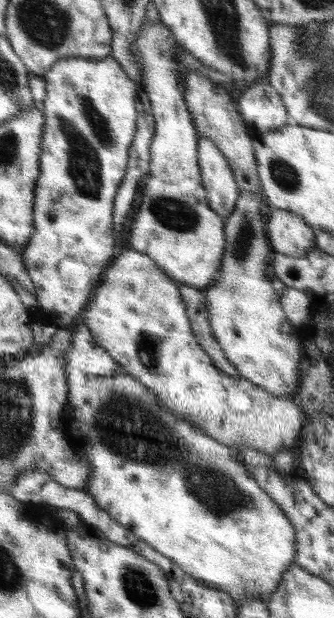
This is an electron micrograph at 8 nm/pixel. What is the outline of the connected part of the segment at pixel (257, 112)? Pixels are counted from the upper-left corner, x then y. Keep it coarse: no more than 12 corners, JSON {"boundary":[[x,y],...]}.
{"boundary":[[267,81],[238,99],[240,115],[260,133],[290,122]]}

